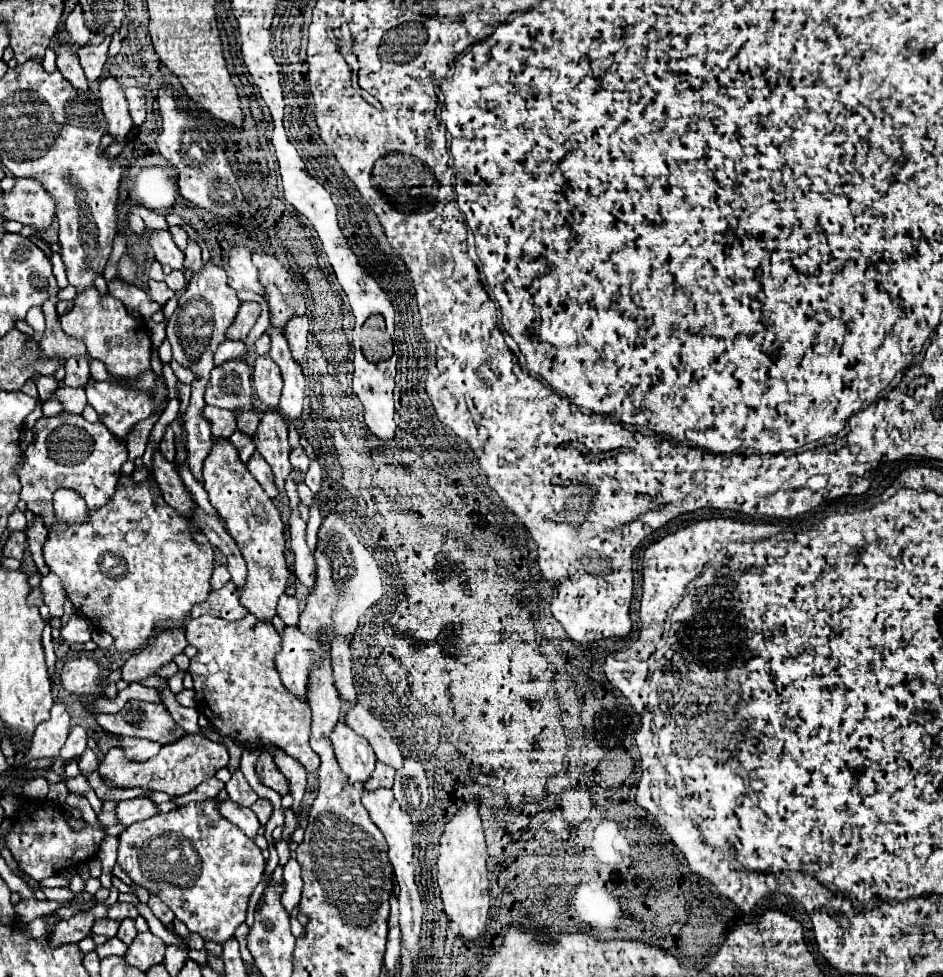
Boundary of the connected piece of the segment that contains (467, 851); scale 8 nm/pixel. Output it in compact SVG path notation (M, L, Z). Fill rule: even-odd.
M468 802L458 808L458 812L444 826L440 836L440 852L438 852L438 874L436 882L442 890L444 912L452 922L458 924L460 934L466 940L476 940L488 920L488 878L486 878L486 842L482 820L478 814L478 806Z

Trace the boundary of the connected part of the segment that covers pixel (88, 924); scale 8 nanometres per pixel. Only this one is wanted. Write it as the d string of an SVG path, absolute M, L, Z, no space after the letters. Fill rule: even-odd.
M78 912L68 920L62 920L60 924L56 924L54 928L54 938L52 944L68 944L68 942L80 942L82 938L86 938L92 932L92 924L94 924L94 914L92 912Z

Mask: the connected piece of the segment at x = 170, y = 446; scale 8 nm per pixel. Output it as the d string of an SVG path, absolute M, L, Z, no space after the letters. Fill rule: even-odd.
M170 424L166 426L166 432L164 432L164 436L162 436L160 450L164 452L164 456L166 456L170 462L174 460L174 456L176 456L176 450L174 450L174 430L172 430Z

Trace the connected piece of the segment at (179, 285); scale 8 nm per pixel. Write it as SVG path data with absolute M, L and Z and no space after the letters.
M174 270L174 272L170 272L166 278L164 278L164 282L172 288L172 290L182 290L184 286L186 286L186 280L184 280L184 274L182 272L178 272L178 270Z

